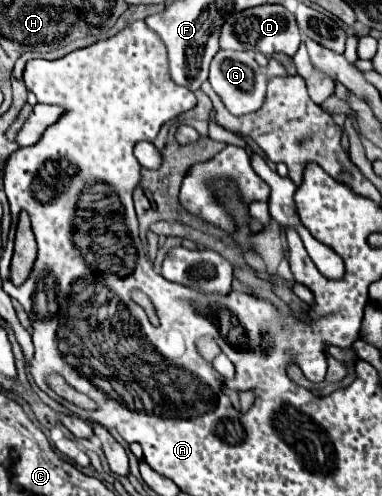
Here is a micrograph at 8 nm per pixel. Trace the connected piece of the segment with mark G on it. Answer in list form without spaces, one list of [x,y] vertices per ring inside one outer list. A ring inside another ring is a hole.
[[[219,50],[211,62],[211,72],[209,72],[209,82],[225,108],[233,116],[243,116],[251,114],[261,108],[265,100],[265,90],[267,90],[267,72],[261,68],[251,52],[233,52],[233,50]]]

